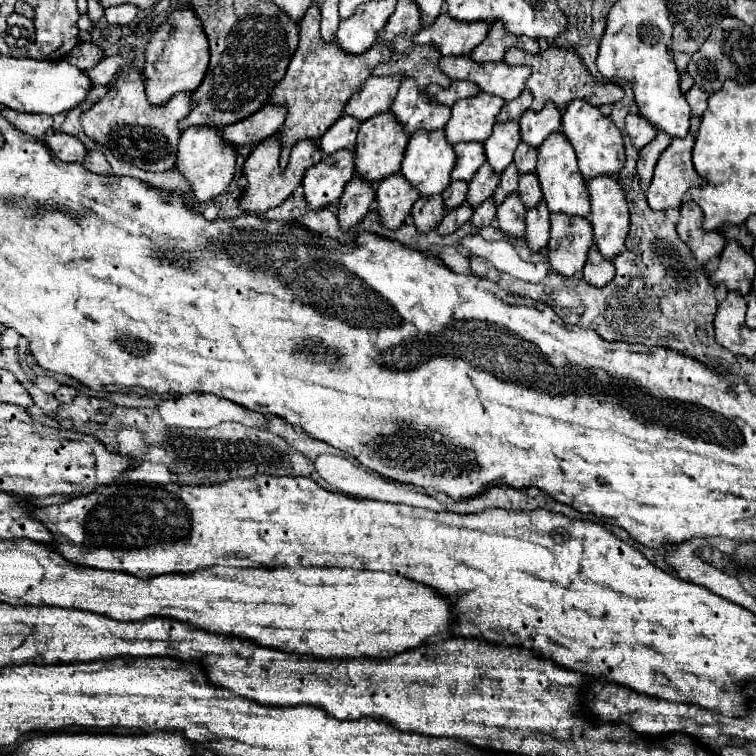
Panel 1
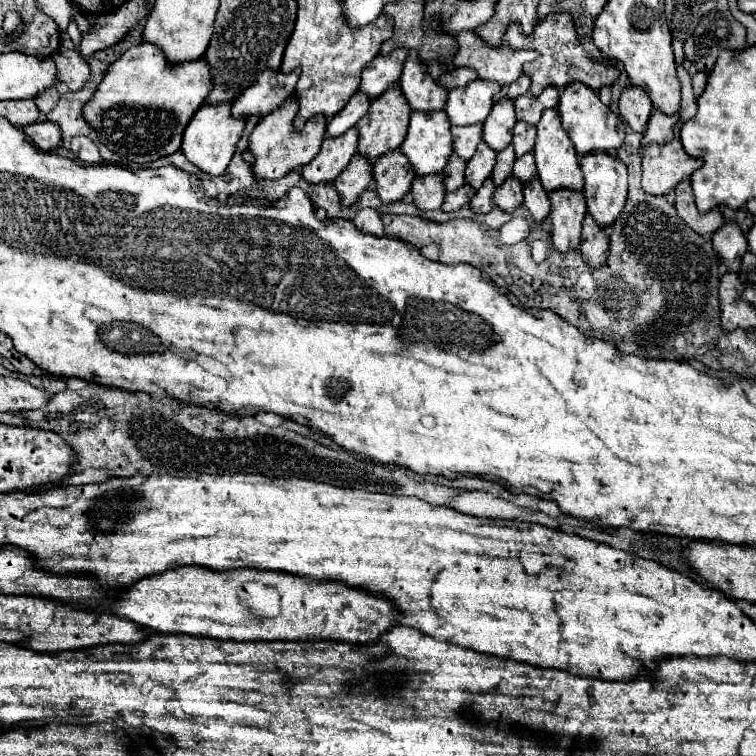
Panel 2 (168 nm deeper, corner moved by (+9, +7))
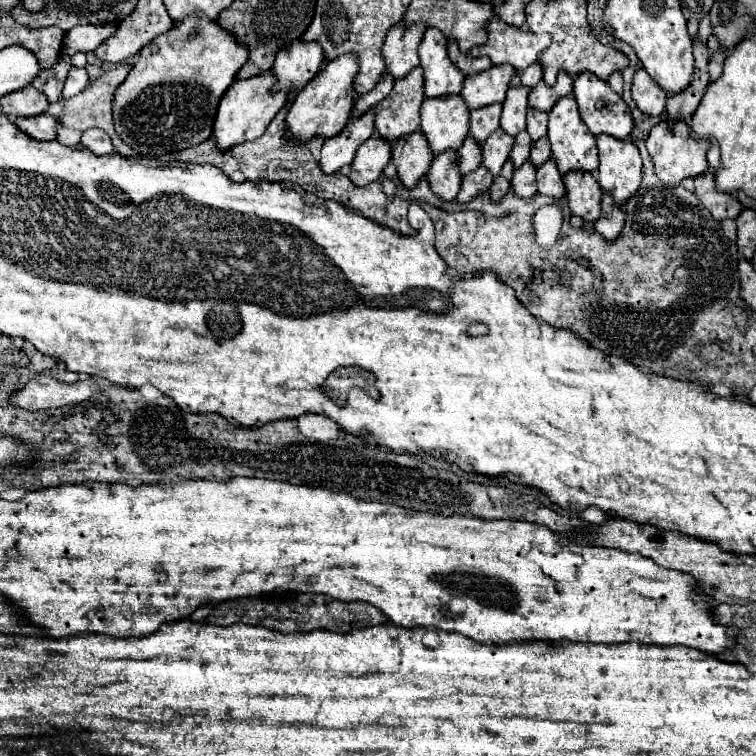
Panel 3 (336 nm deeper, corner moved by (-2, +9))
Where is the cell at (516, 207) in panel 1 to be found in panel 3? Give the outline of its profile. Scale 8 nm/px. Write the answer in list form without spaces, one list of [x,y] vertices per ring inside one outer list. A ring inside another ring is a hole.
[[[526,161],[520,169],[514,171],[514,177],[512,177],[512,189],[518,197],[532,197],[536,195],[536,167]]]

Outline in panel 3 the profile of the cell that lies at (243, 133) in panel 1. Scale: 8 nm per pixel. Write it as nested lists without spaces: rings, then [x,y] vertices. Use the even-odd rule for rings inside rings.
[[[296,39],[290,43],[290,47],[282,49],[280,55],[276,55],[276,63],[272,71],[278,77],[278,83],[274,89],[302,89],[314,75],[320,71],[324,63],[324,51],[318,41],[302,41]]]

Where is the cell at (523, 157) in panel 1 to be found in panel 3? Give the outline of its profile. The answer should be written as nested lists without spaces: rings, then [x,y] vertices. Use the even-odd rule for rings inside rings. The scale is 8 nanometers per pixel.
[[[530,107],[528,109],[528,127],[526,127],[526,131],[530,133],[530,137],[534,141],[538,141],[540,137],[546,135],[546,125],[548,125],[548,113]]]

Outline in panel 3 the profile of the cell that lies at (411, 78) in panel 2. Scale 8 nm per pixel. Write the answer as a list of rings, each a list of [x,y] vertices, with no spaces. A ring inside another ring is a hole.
[[[428,27],[418,47],[420,65],[424,69],[424,91],[426,97],[440,97],[448,93],[460,93],[464,75],[448,59],[446,37],[436,29]]]

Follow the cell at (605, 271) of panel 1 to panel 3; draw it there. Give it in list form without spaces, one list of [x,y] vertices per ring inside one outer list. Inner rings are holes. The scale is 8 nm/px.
[[[604,193],[602,195],[602,215],[596,221],[596,231],[604,235],[606,239],[616,239],[624,227],[624,221],[626,221],[624,207],[616,205],[612,195]]]

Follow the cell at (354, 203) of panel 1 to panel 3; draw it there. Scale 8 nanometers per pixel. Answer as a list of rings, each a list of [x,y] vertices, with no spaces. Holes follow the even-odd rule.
[[[370,137],[358,151],[356,151],[356,159],[350,165],[350,179],[356,185],[368,185],[372,181],[376,181],[386,163],[390,161],[390,143],[382,137]]]

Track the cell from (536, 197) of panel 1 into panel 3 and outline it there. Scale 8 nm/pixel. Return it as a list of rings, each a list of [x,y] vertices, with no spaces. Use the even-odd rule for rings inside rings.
[[[542,137],[538,141],[532,143],[532,153],[530,153],[530,161],[540,167],[542,163],[546,163],[550,159],[550,141],[548,137]]]

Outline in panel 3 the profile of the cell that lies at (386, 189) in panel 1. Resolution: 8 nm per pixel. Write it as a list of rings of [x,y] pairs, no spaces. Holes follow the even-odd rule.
[[[416,131],[416,133],[410,133],[408,137],[398,139],[392,147],[392,161],[398,169],[402,183],[408,189],[414,187],[420,177],[426,175],[432,159],[434,159],[434,153],[428,147],[428,141],[424,139],[422,131]]]

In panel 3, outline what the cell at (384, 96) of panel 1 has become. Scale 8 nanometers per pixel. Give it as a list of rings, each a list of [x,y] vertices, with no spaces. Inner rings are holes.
[[[422,23],[394,25],[384,41],[384,59],[386,67],[394,79],[408,75],[410,69],[418,67],[418,45],[422,41],[426,27]]]

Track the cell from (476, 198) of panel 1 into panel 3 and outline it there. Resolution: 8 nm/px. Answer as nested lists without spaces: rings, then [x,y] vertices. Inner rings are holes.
[[[502,129],[494,131],[482,145],[482,155],[484,155],[482,165],[488,167],[488,171],[492,171],[492,175],[498,175],[504,161],[510,155],[512,145],[514,145],[514,137],[510,137]]]

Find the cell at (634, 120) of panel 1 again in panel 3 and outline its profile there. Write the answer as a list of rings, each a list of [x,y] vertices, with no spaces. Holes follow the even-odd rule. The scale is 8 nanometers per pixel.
[[[638,69],[632,83],[632,99],[646,115],[660,115],[666,109],[666,91],[652,81],[646,69]]]

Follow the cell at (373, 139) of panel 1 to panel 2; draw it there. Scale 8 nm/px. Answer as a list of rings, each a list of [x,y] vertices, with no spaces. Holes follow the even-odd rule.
[[[397,87],[387,89],[381,97],[373,99],[369,105],[369,111],[359,119],[357,129],[359,129],[359,145],[357,153],[369,161],[379,159],[381,155],[399,149],[407,135],[407,125],[409,125],[409,109],[405,109],[405,99],[401,93],[397,93]]]

